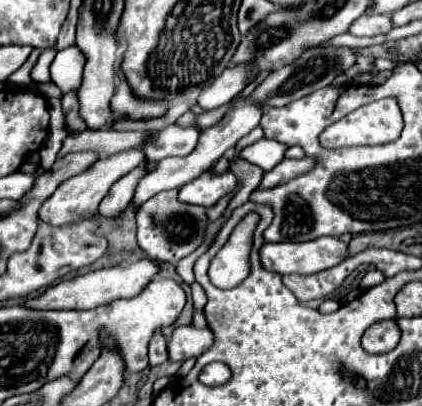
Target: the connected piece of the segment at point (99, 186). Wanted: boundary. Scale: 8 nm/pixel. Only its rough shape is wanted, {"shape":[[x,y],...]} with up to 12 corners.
{"shape":[[142,149],[98,159],[60,183],[38,217],[64,225],[96,213],[110,187],[146,161]]}

